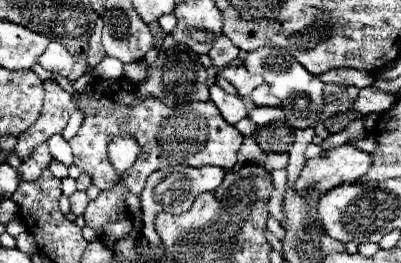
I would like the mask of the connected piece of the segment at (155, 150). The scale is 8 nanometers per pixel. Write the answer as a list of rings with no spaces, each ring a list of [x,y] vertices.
[[[126,78],[122,80],[94,80],[92,92],[80,94],[76,100],[78,110],[84,114],[84,122],[78,130],[78,134],[68,142],[74,152],[74,164],[86,172],[92,178],[92,184],[100,190],[108,190],[118,180],[122,180],[114,168],[110,166],[106,156],[108,142],[118,132],[130,132],[138,140],[142,152],[138,160],[124,172],[124,184],[128,190],[136,192],[140,196],[146,178],[164,168],[164,162],[170,166],[184,164],[184,166],[220,166],[224,170],[232,170],[236,160],[236,154],[240,150],[240,144],[244,136],[230,126],[218,112],[216,104],[212,100],[206,102],[188,102],[178,106],[166,106],[162,100],[156,100],[156,96],[142,98],[138,94],[138,86],[130,84]]]

